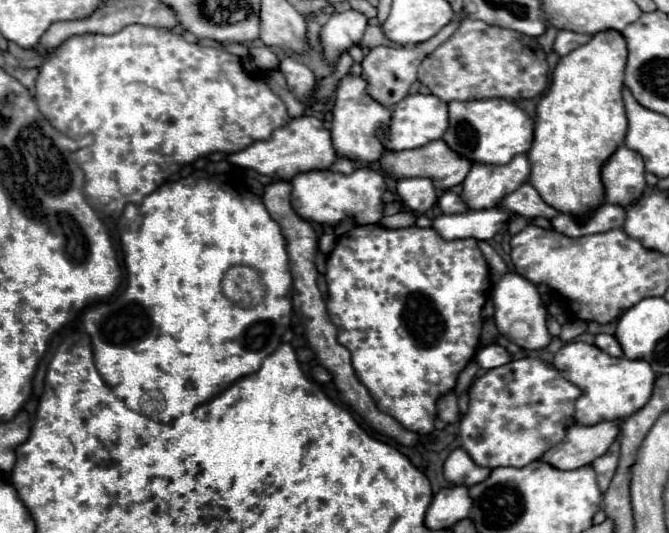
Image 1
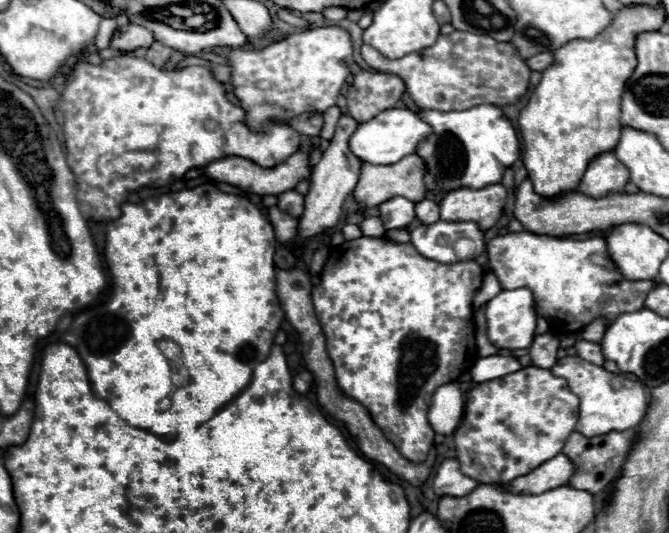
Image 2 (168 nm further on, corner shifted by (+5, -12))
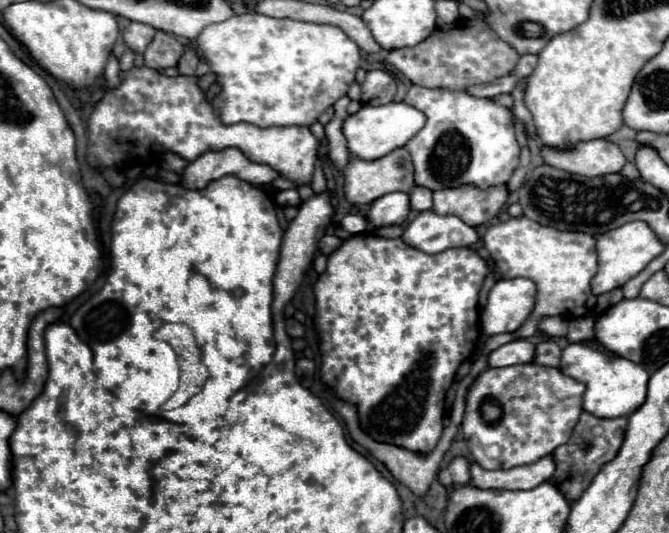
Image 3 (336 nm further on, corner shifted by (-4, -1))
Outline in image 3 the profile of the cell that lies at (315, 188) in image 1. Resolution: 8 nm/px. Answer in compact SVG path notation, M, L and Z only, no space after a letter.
M289 189L289 191L279 191L279 193L275 193L275 203L281 205L281 207L287 207L287 205L297 207L297 205L301 203L301 199L299 199L297 189Z

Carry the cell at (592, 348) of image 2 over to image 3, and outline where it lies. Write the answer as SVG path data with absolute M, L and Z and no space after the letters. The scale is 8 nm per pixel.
M577 317L577 319L571 319L569 331L567 331L565 339L567 339L569 343L579 343L579 341L593 339L593 337L595 337L593 323L595 323L595 321L593 321L591 317Z

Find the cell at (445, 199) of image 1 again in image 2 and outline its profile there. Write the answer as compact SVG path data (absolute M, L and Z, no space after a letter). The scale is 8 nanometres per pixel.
M426 198L416 204L416 218L420 218L424 224L434 224L440 220L440 206Z

